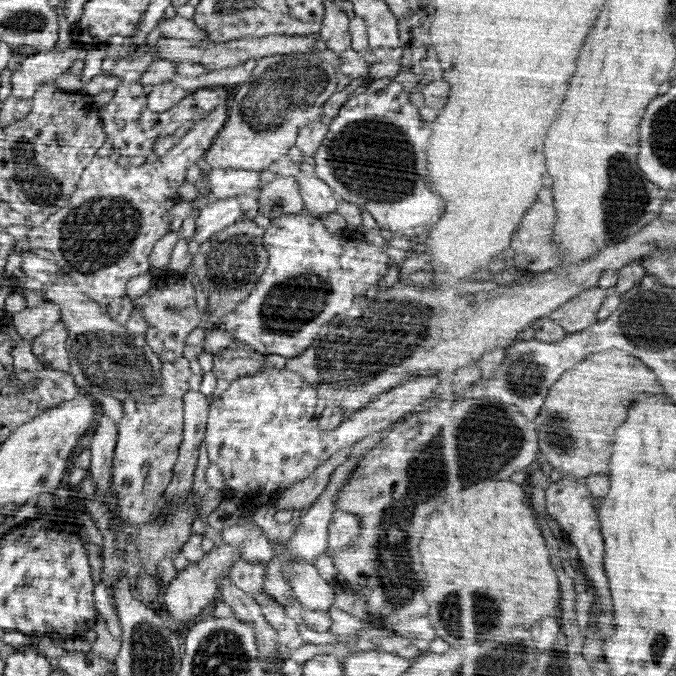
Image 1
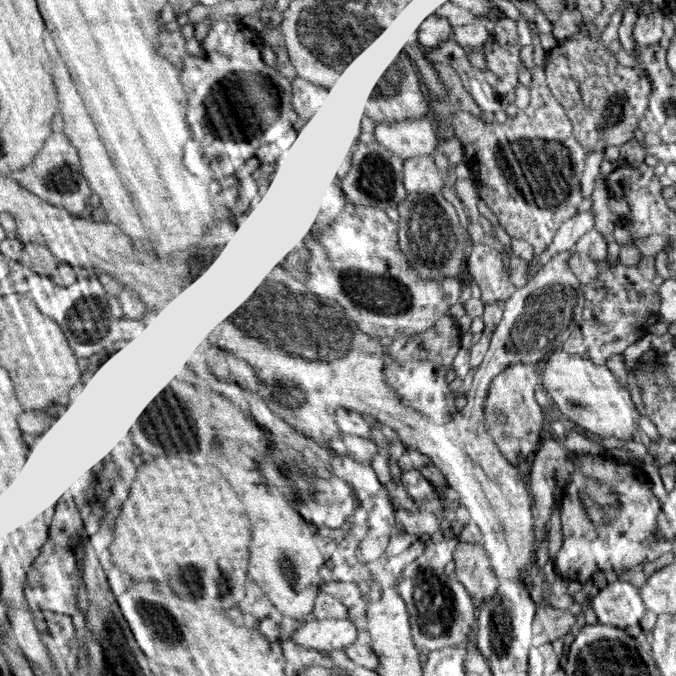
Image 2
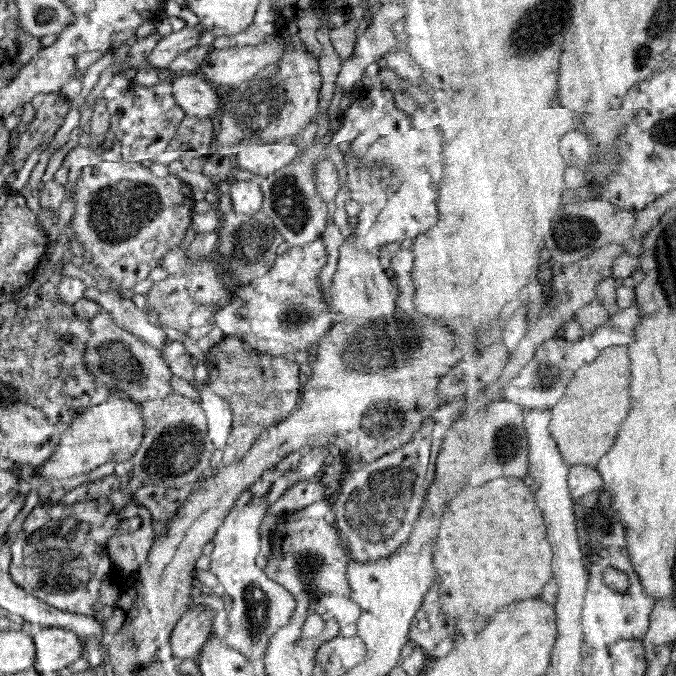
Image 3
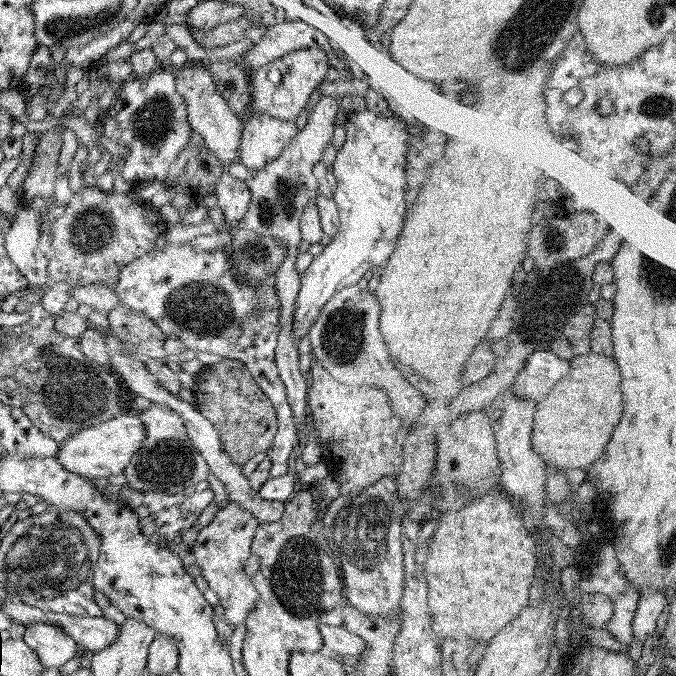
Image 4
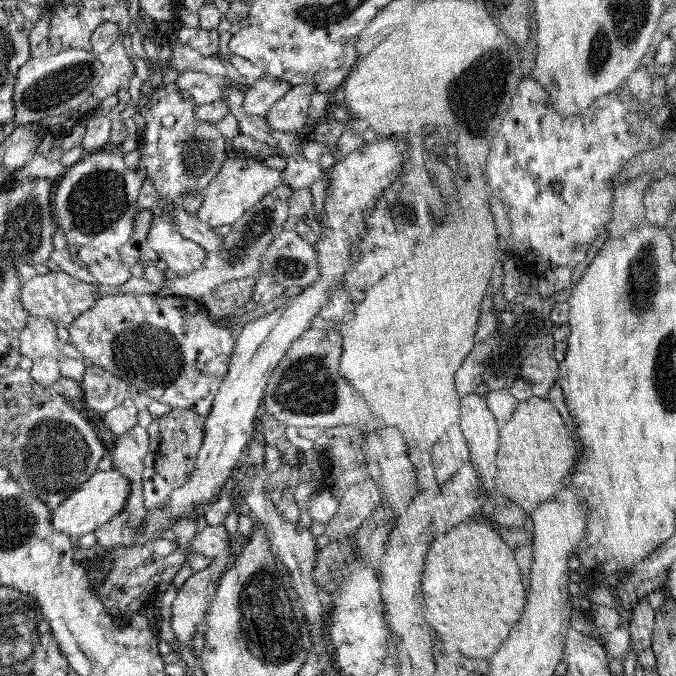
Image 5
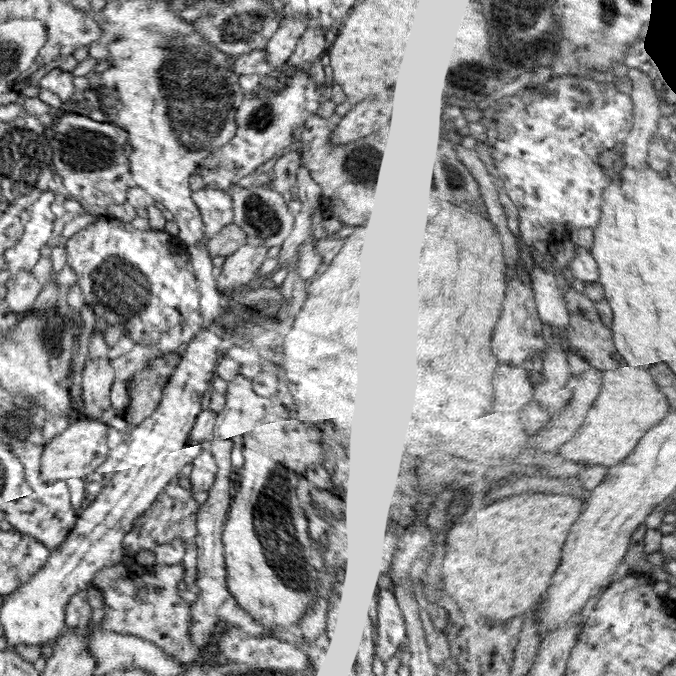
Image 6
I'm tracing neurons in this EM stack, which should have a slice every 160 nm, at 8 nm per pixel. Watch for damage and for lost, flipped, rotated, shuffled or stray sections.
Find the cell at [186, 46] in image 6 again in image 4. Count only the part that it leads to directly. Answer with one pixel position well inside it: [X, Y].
[234, 198]

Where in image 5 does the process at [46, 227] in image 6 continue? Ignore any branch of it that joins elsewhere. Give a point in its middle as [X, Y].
[38, 340]

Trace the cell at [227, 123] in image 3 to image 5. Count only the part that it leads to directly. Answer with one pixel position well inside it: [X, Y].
[289, 115]

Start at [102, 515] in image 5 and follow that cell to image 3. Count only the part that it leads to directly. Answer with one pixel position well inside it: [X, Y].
[111, 432]

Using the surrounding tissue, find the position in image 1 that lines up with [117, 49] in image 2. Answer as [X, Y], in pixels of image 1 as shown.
[492, 107]

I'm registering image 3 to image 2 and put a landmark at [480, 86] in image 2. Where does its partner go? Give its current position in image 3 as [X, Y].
[146, 135]

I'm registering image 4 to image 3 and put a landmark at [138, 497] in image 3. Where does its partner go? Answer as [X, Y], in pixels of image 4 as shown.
[127, 507]

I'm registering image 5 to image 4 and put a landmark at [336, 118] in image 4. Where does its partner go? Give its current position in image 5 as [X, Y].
[305, 172]

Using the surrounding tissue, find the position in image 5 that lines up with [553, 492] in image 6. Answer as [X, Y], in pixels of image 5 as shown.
[494, 527]

